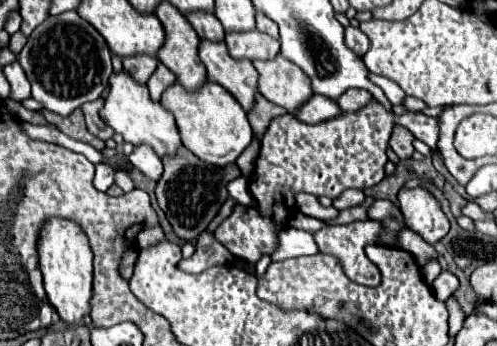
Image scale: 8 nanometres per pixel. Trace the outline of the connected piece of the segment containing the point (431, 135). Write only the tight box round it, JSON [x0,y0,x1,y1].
[213,100,439,264]

